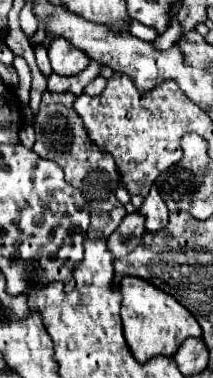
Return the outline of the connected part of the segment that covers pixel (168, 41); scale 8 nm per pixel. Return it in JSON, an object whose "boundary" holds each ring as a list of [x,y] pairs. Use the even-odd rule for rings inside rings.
{"boundary":[[[174,16],[171,19],[171,26],[169,26],[169,28],[162,35],[158,36],[158,38],[154,40],[153,46],[161,51],[168,50],[178,41],[180,33],[181,26],[179,26],[179,23]]]}

